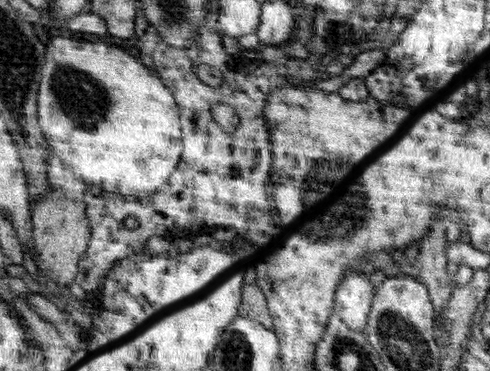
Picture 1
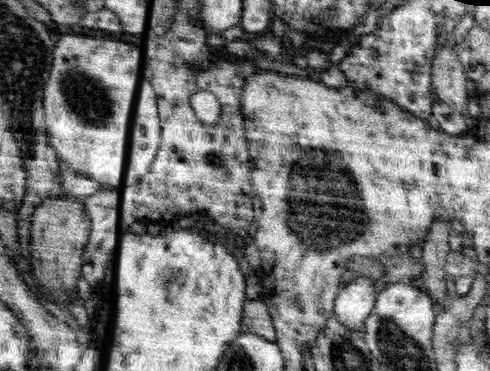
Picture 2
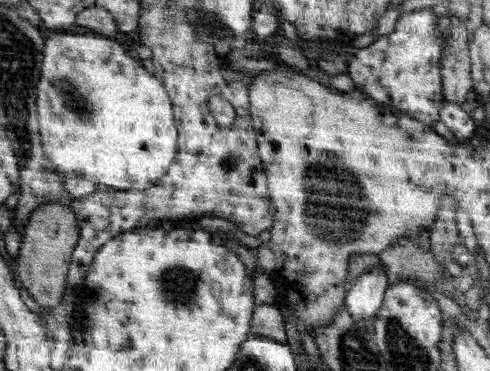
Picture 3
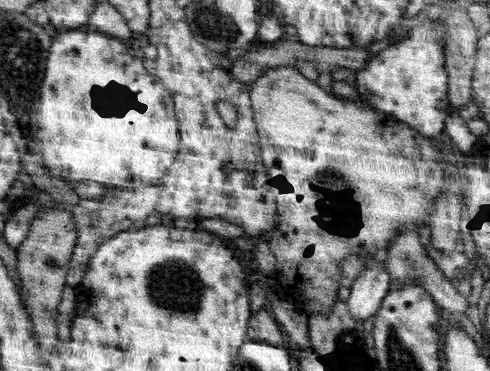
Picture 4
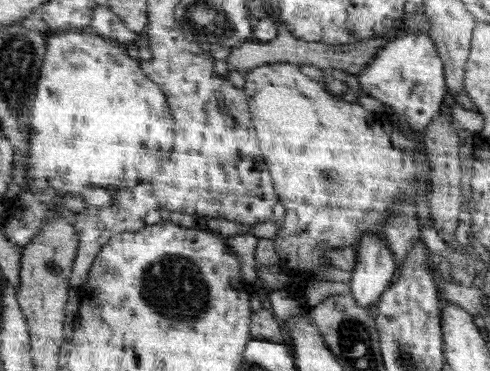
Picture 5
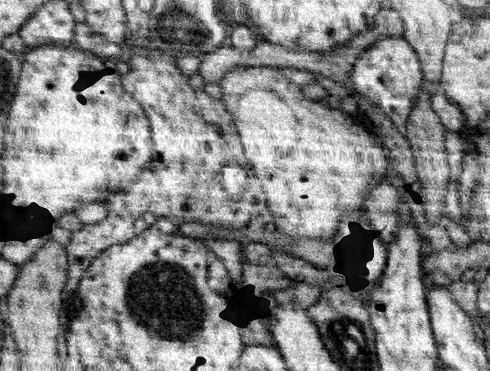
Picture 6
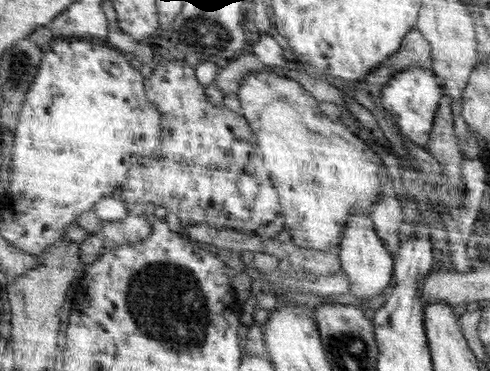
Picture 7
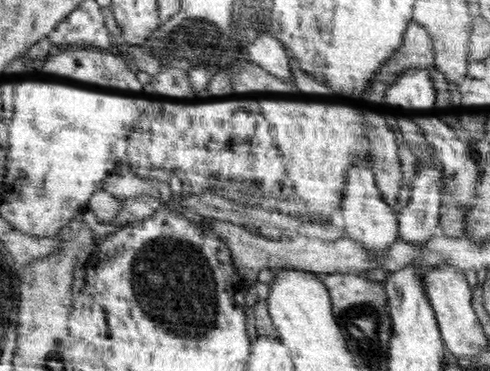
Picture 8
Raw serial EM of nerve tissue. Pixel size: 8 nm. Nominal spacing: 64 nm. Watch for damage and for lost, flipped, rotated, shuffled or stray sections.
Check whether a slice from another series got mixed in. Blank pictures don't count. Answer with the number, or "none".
none

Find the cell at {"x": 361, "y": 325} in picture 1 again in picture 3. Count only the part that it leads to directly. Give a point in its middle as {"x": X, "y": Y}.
{"x": 367, "y": 297}

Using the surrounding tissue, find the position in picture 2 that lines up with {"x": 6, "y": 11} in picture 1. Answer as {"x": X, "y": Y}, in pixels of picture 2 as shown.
{"x": 13, "y": 8}

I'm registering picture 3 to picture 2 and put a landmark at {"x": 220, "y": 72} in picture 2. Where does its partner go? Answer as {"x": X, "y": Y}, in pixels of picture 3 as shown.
{"x": 231, "y": 74}

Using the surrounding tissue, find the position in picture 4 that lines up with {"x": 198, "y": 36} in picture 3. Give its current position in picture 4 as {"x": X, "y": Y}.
{"x": 204, "y": 37}

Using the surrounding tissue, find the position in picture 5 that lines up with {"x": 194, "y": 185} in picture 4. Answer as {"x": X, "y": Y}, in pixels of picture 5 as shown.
{"x": 192, "y": 184}

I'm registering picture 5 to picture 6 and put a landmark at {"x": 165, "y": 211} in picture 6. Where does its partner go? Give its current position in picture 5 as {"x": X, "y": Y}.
{"x": 180, "y": 202}

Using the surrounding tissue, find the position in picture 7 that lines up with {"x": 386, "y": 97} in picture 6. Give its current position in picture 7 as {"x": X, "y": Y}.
{"x": 406, "y": 119}

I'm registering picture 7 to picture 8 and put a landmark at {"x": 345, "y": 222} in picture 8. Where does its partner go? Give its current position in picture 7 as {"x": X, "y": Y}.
{"x": 340, "y": 249}

